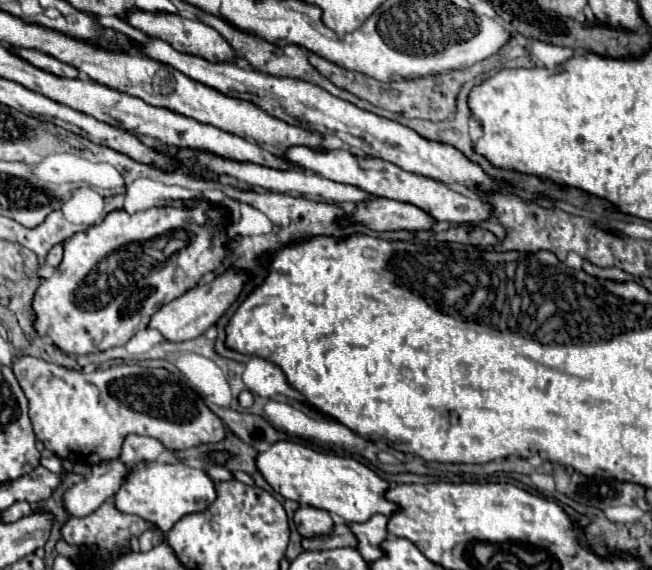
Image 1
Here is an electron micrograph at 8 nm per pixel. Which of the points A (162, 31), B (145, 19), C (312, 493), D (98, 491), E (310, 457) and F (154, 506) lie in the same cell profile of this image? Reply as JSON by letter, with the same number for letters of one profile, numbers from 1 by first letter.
{"A":1,"B":1,"C":2,"D":3,"E":2,"F":4}

